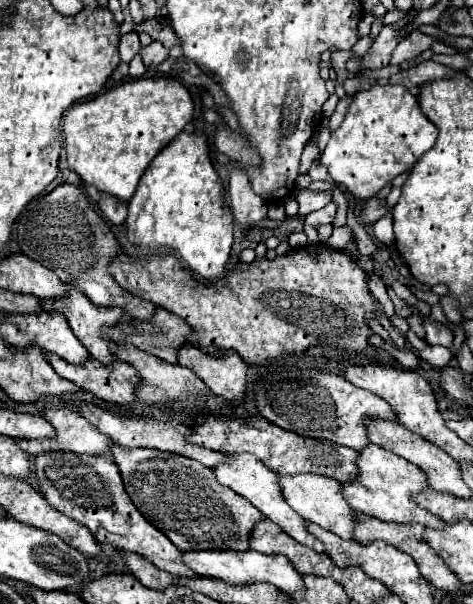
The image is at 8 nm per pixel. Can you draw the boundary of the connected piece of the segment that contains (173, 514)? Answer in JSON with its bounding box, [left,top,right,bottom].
[110,446,264,552]

